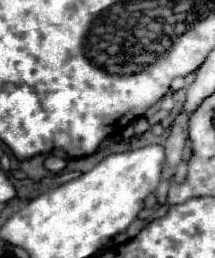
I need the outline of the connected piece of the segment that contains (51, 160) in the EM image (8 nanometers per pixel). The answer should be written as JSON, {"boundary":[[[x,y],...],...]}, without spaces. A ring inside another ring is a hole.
{"boundary":[[[48,155],[46,161],[44,161],[44,167],[46,167],[50,173],[60,173],[60,171],[64,171],[64,167],[66,167],[66,159]]]}

